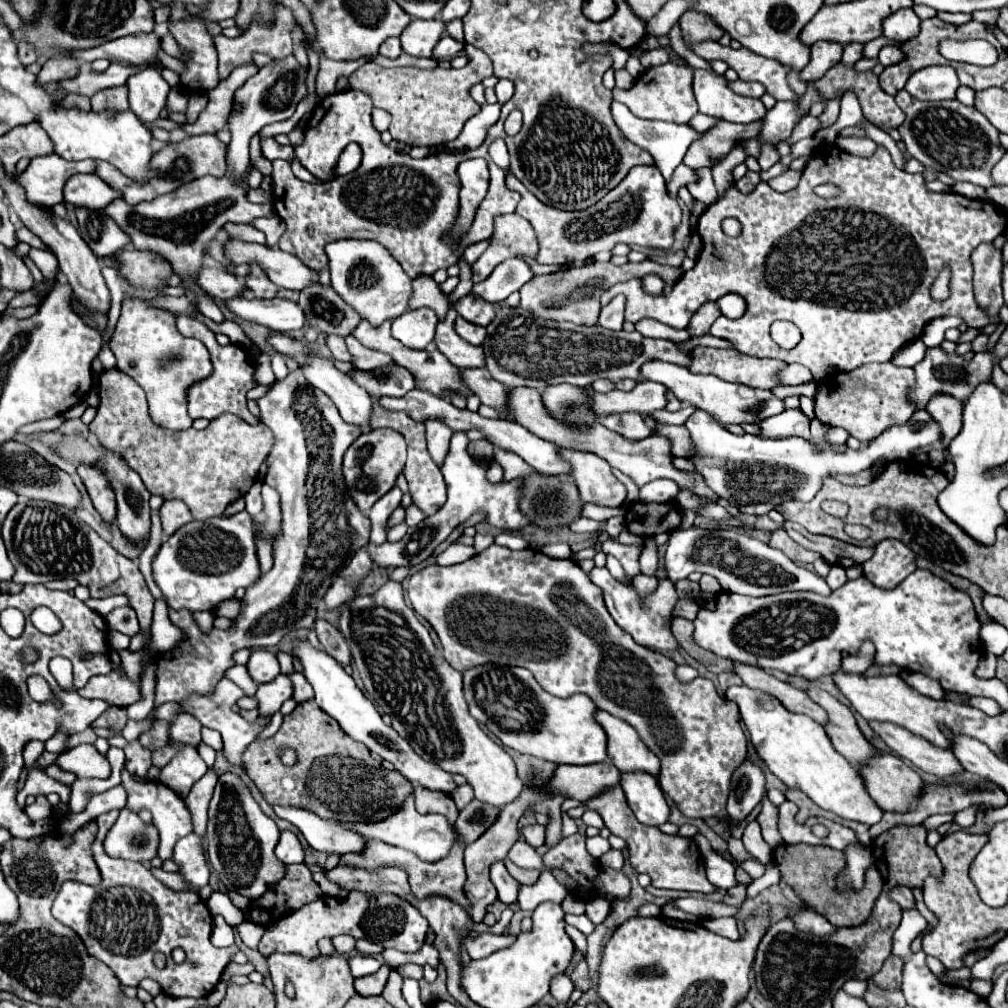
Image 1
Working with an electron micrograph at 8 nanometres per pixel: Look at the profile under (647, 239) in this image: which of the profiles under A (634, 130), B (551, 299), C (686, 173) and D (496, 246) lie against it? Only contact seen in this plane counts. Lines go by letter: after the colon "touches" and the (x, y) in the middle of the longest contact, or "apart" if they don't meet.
A: touches (660, 172)
B: touches (578, 265)
C: touches (667, 192)
D: touches (533, 230)

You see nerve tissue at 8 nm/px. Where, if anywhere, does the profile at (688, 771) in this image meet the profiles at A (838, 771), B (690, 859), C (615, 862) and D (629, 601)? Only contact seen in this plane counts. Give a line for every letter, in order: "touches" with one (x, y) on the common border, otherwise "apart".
A: touches (738, 714)
B: apart
C: apart
D: touches (613, 618)

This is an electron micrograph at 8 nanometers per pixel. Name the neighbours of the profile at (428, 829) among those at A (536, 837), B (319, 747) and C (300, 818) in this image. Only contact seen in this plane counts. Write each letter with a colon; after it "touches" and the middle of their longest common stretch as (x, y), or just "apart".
A: apart
B: touches (382, 818)
C: touches (354, 831)

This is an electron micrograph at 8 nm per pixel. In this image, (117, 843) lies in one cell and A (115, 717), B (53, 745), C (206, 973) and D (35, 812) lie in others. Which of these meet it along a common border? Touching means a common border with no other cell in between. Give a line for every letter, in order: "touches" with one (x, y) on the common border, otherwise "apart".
A: apart
B: apart
C: touches (112, 856)
D: apart

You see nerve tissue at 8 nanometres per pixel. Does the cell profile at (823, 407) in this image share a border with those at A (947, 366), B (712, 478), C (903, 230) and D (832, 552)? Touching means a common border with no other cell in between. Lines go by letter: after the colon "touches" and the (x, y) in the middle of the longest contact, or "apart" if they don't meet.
A: touches (909, 389)
B: touches (890, 426)
C: touches (864, 364)
D: apart

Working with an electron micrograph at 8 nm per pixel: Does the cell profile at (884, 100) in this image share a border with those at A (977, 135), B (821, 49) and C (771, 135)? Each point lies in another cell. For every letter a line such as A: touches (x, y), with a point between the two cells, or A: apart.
A: touches (901, 110)
B: touches (826, 72)
C: touches (818, 91)

